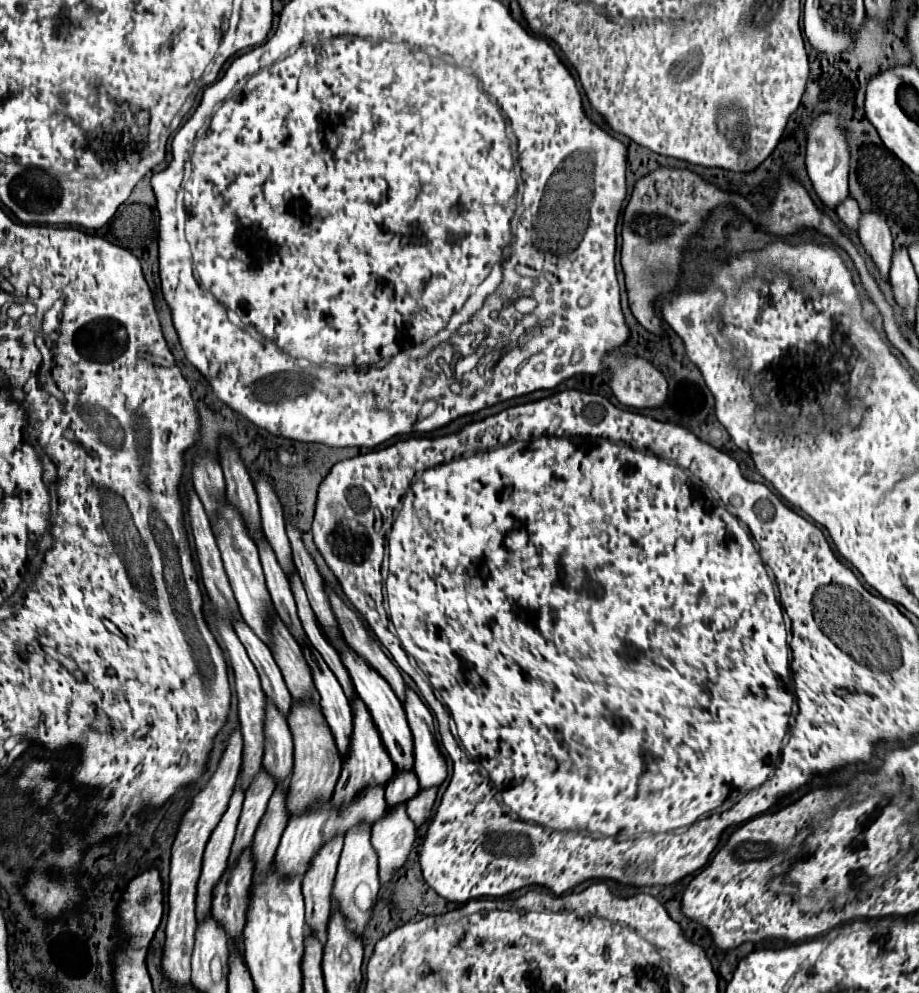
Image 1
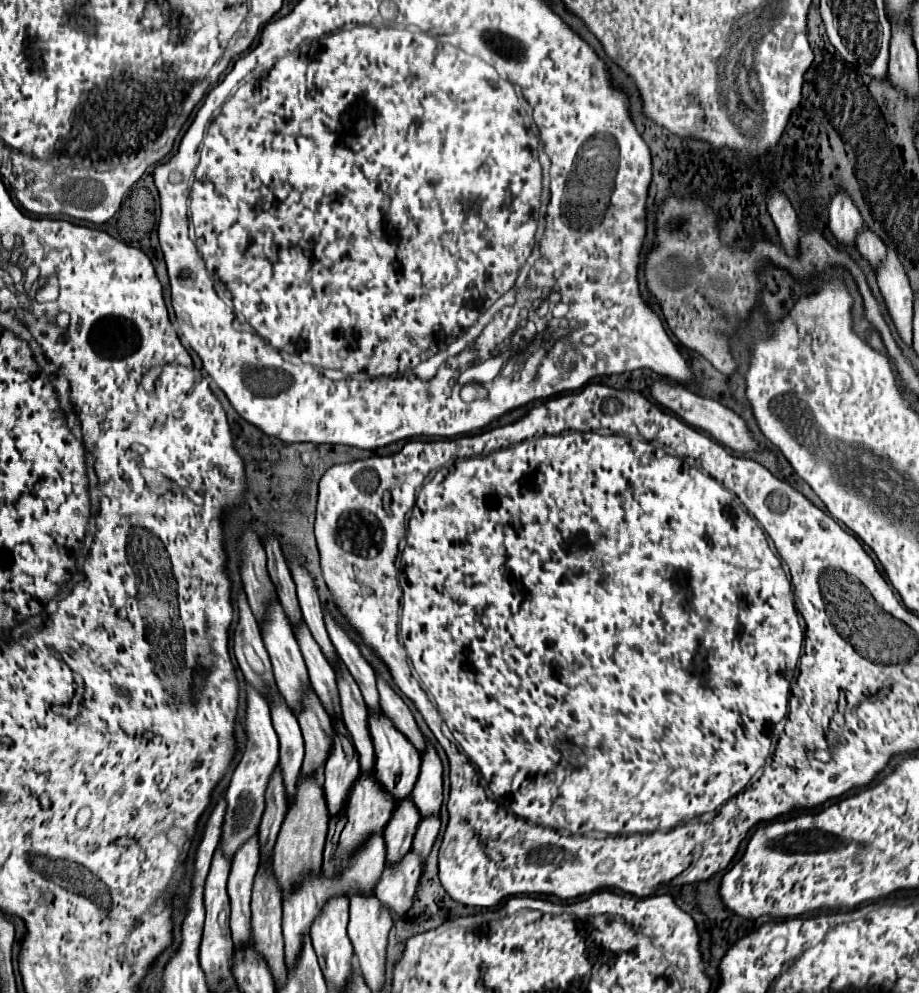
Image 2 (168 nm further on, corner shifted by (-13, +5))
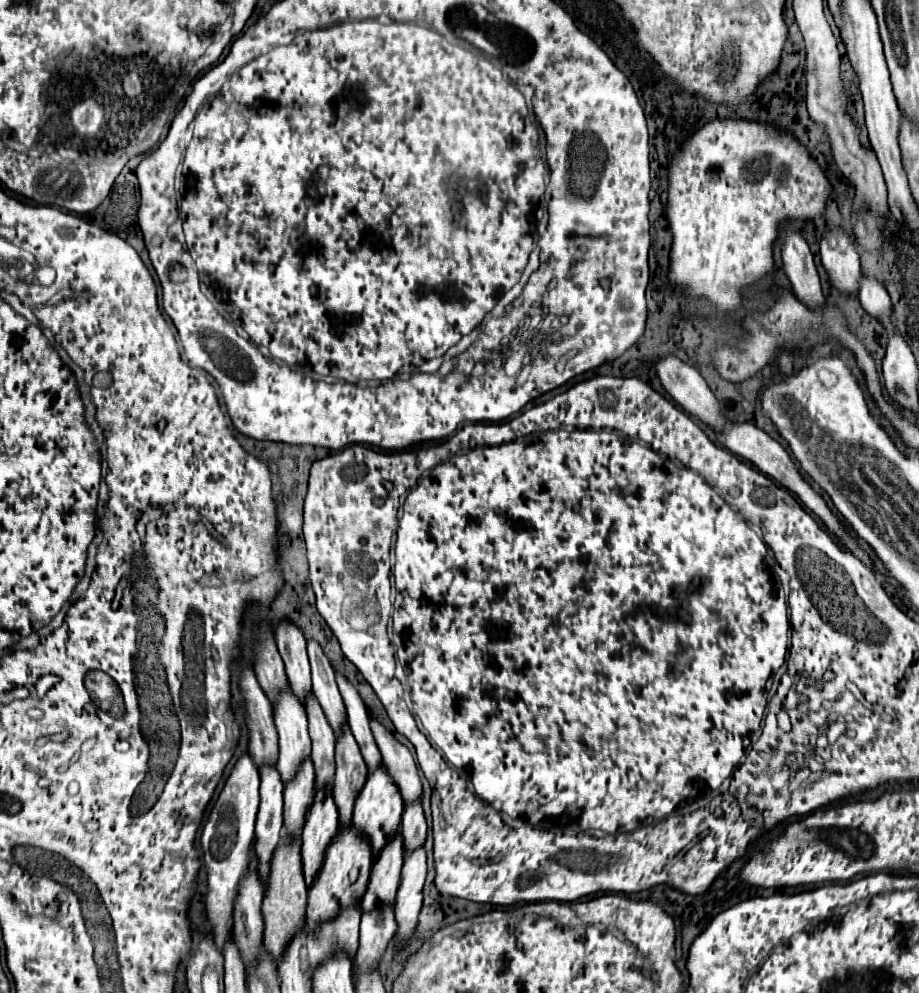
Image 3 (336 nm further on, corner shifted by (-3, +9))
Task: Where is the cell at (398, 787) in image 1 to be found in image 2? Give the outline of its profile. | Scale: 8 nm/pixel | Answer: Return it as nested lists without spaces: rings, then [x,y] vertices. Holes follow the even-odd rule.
[[[403,798],[403,802],[395,804],[393,816],[385,826],[389,862],[397,862],[405,852],[411,850],[411,842],[413,842],[419,820],[421,820],[421,814],[417,806],[411,802],[411,798]]]

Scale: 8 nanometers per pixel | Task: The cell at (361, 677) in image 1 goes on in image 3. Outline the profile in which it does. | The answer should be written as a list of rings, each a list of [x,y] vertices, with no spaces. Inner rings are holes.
[[[385,768],[371,772],[367,776],[367,782],[365,782],[361,794],[355,800],[353,826],[357,826],[357,830],[361,830],[361,834],[365,834],[369,838],[369,842],[373,842],[373,858],[377,858],[377,854],[381,854],[381,846],[385,846],[385,842],[389,842],[389,838],[393,838],[393,834],[397,834],[399,824],[401,824],[401,814],[403,814],[401,794],[399,794],[397,786],[393,784],[393,780],[389,778],[389,774],[385,772]]]

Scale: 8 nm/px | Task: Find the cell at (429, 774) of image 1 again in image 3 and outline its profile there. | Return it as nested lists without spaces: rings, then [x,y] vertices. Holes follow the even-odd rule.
[[[421,802],[405,806],[403,820],[401,820],[401,836],[405,838],[405,854],[409,854],[409,850],[415,850],[417,846],[425,844],[427,822],[423,816]]]

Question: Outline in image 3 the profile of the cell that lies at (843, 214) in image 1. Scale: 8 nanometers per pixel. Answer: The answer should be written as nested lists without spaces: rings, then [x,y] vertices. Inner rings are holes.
[[[863,276],[863,284],[861,284],[861,292],[859,292],[859,302],[863,306],[865,312],[869,312],[873,318],[887,318],[889,310],[891,310],[891,300],[889,294],[885,292],[885,288],[873,280],[869,280],[867,276]]]

